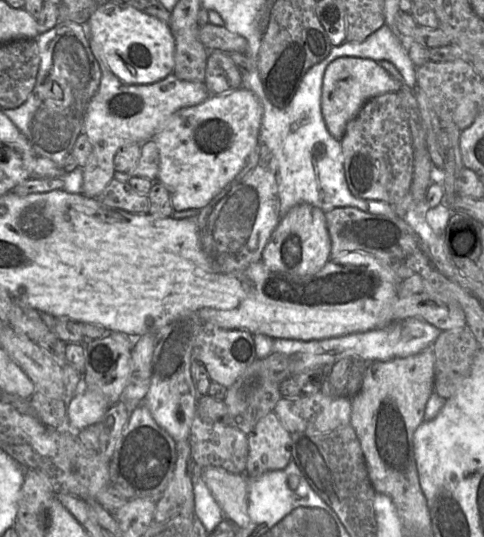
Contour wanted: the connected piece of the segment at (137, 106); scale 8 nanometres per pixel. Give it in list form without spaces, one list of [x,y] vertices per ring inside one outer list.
[[[89,33],[88,42],[100,67],[101,81],[96,94],[86,108],[83,120],[83,133],[88,137],[92,151],[83,167],[82,194],[89,198],[96,198],[113,179],[115,173],[114,157],[118,150],[128,144],[143,144],[150,140],[174,112],[204,102],[210,96],[210,92],[205,82],[181,80],[174,73],[153,84],[125,84],[110,71],[101,57],[100,46],[89,37]]]

